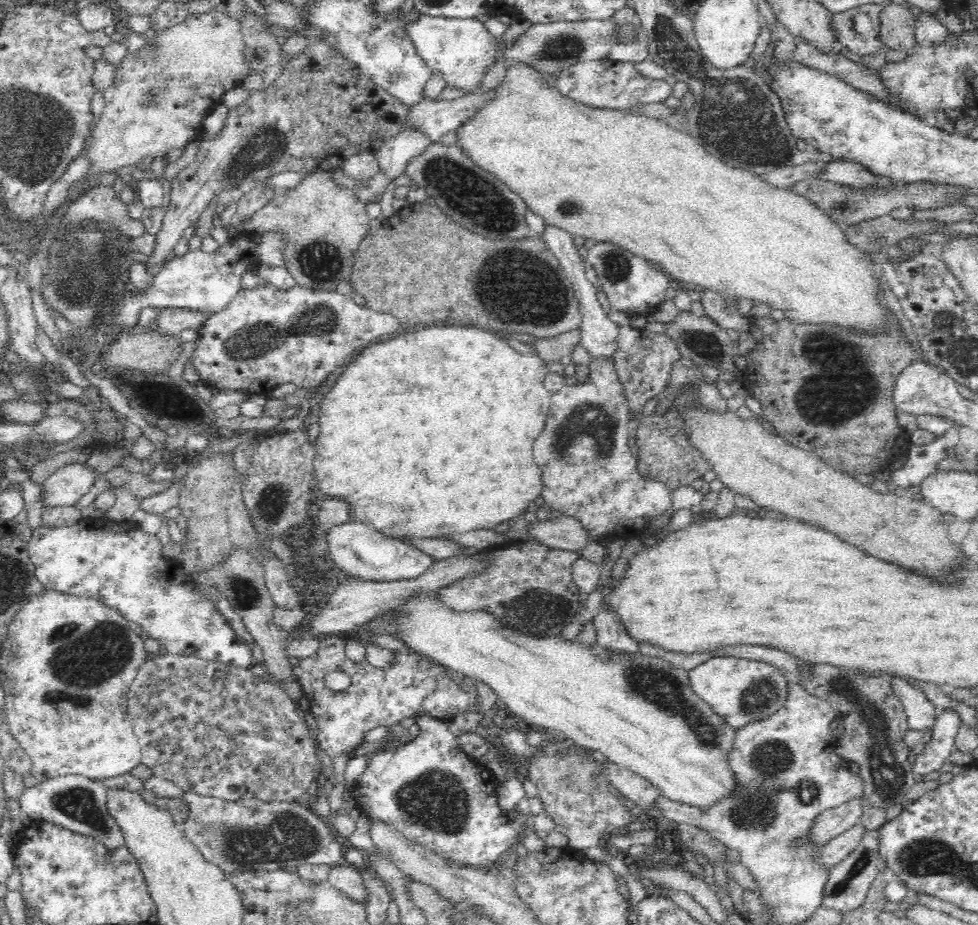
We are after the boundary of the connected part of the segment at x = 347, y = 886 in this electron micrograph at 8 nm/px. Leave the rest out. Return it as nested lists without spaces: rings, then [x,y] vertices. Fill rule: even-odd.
[[[348,864],[331,867],[329,881],[335,889],[344,892],[351,899],[351,902],[361,904],[363,908],[370,904],[370,891],[364,885],[363,876],[359,868]]]

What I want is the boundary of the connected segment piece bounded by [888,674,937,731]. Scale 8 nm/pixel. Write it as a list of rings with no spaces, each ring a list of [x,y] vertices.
[[[892,674],[888,682],[894,695],[904,705],[910,730],[924,731],[936,722],[935,706],[927,699],[926,695],[920,690],[916,690],[914,686],[910,686],[900,676]]]

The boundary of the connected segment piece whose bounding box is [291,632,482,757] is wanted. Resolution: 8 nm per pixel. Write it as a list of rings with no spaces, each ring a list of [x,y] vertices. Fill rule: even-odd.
[[[342,632],[325,635],[312,656],[292,661],[291,666],[293,679],[301,686],[309,700],[310,712],[317,720],[319,744],[332,757],[354,751],[364,741],[366,732],[376,726],[392,728],[404,718],[422,715],[452,721],[462,712],[478,712],[480,709],[482,712],[476,681],[460,677],[406,647],[392,650],[394,662],[388,668],[376,668],[366,659],[354,662],[344,651],[348,638]],[[328,672],[344,672],[350,676],[352,684],[340,692],[326,688],[324,676]]]

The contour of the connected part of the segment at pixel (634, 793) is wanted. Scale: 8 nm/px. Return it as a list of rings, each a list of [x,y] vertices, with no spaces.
[[[605,763],[605,768],[607,768],[609,779],[613,780],[614,786],[625,798],[633,800],[640,808],[646,808],[663,796],[659,786],[632,772],[629,768],[616,763]]]

